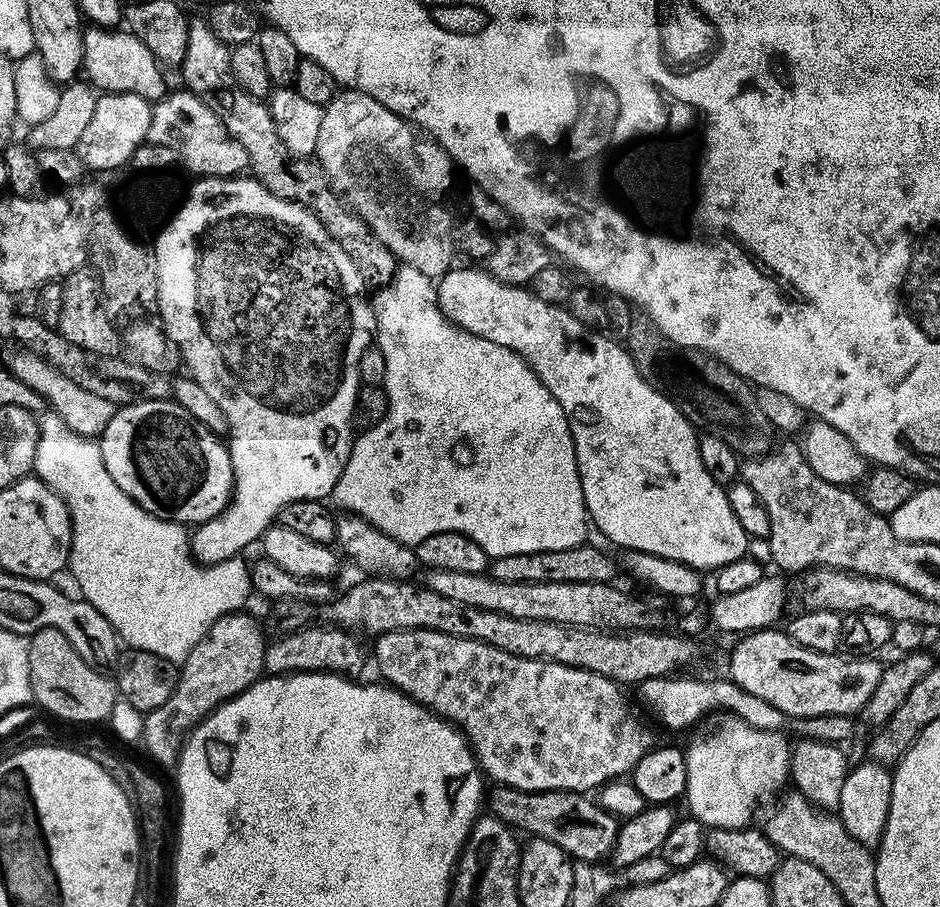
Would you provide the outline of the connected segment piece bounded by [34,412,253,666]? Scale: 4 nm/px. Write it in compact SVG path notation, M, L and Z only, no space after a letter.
M45 413L46 416L40 416L38 427L40 429L40 441L36 444L36 463L34 465L35 475L39 476L40 481L48 484L59 494L68 509L68 514L72 519L72 554L70 557L70 573L76 579L79 595L85 600L89 600L101 614L110 622L110 626L114 626L117 637L129 649L146 650L150 654L158 654L162 658L166 658L172 664L177 666L183 664L184 660L190 654L190 650L194 650L194 646L198 646L198 642L208 631L212 623L218 618L229 616L232 612L239 612L245 607L244 603L248 600L248 592L253 591L252 578L250 575L249 565L243 564L243 559L233 558L223 560L211 566L201 566L197 561L193 560L190 551L190 532L183 524L176 524L172 520L163 520L154 514L150 514L146 510L142 510L142 506L138 506L138 502L134 502L126 493L118 486L118 482L114 482L114 478L110 478L110 470L106 470L106 466L102 462L102 450L99 443L95 439L78 436L61 421L55 413Z

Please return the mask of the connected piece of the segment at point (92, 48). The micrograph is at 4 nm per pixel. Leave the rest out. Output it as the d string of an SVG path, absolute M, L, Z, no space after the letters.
M95 26L85 27L83 75L92 87L101 93L129 92L138 94L150 102L161 100L166 94L165 69L160 61L154 58L154 54L150 54L150 50L142 46L142 42L131 30L120 31Z

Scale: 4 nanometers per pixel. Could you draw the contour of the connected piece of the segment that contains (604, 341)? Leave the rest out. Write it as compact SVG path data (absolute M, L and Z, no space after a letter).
M453 266L443 276L439 277L436 284L436 299L440 301L440 309L459 328L473 332L476 336L486 338L490 342L498 342L498 346L506 346L514 354L518 354L528 363L530 370L534 370L534 374L543 382L546 390L550 390L550 394L554 394L558 406L562 406L562 414L568 420L568 429L574 442L576 469L580 475L580 489L584 495L584 506L588 509L591 523L595 527L596 524L600 527L601 534L606 539L621 544L624 550L658 554L664 559L677 560L697 570L705 570L704 568L715 570L735 560L745 559L747 552L744 551L747 550L748 544L750 545L750 538L744 533L742 526L738 526L738 520L734 518L734 510L730 510L727 491L721 485L716 484L714 478L710 478L710 474L706 474L706 466L702 466L702 458L696 449L697 433L688 423L688 419L668 401L667 396L651 388L646 382L646 378L642 378L642 374L634 366L627 347L623 343L615 344L611 340L611 338L613 339L611 335L595 328L588 328L582 322L578 322L578 318L574 318L574 314L569 312L567 307L544 302L542 298L538 298L527 287L510 286L506 282L498 282L498 278L494 278L489 272L484 271L483 267L468 267L472 268Z

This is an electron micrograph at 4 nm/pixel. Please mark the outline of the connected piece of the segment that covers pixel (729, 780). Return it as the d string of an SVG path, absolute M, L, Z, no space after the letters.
M736 717L723 718L712 732L685 749L687 790L684 800L688 802L691 817L705 827L744 829L753 821L756 804L768 799L789 779L792 744L783 731L754 729Z

